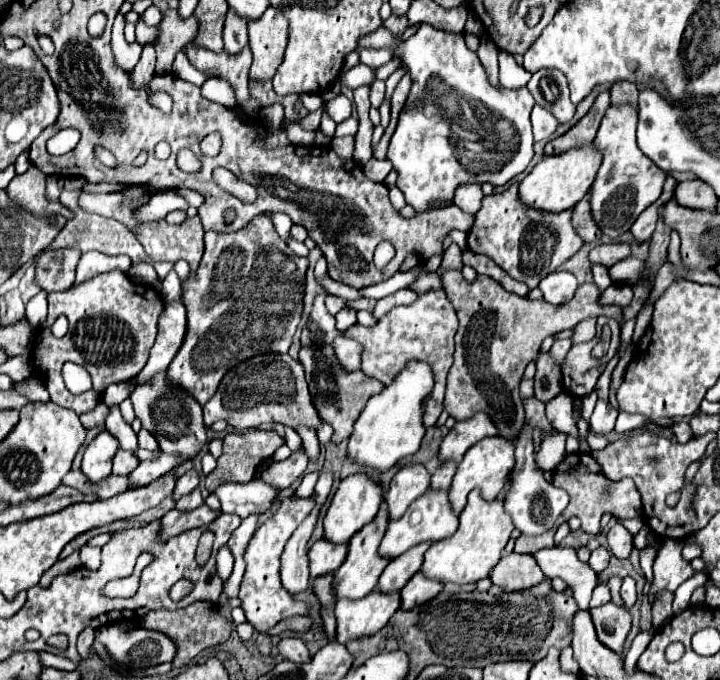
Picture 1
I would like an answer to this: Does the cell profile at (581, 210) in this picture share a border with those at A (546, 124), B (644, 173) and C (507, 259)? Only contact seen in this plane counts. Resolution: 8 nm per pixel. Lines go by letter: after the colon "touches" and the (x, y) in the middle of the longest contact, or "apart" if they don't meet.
A: apart
B: touches (592, 215)
C: touches (574, 226)

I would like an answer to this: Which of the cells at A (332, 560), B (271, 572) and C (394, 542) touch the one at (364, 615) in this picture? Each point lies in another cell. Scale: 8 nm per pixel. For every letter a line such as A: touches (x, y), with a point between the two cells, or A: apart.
A: apart
B: apart
C: apart

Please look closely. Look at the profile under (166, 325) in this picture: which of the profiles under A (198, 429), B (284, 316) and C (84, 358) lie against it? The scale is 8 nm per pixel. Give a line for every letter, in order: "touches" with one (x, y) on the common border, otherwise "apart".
A: touches (151, 376)
B: touches (184, 334)
C: touches (154, 341)

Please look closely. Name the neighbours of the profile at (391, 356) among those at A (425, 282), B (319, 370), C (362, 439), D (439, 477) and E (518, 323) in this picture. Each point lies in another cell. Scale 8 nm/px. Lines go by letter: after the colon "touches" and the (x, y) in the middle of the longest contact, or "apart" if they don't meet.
A: touches (429, 289)
B: touches (373, 377)
C: touches (418, 360)
D: apart
E: touches (449, 370)

